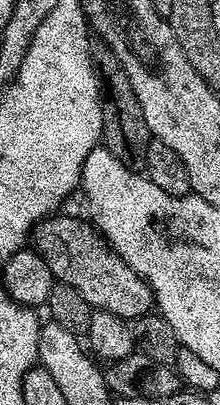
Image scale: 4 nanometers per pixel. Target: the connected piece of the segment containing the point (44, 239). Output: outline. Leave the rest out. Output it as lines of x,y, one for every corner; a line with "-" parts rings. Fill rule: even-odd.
62,214
47,215
32,232
32,247
51,269
55,280
72,285
95,311
116,313
127,321
151,314
155,301
150,287
115,253
106,236
93,222

